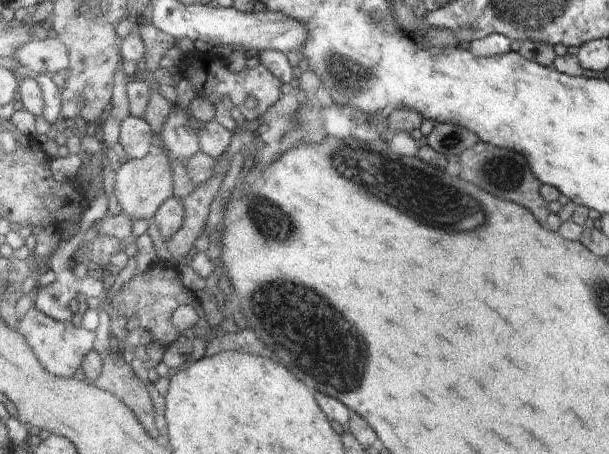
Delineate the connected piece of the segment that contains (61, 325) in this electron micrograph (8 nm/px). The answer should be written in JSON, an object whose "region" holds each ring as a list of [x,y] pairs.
{"region":[[[35,304],[21,319],[19,331],[27,338],[27,342],[44,366],[57,377],[76,377],[81,375],[85,358],[94,350],[96,331],[78,327],[74,322],[62,322],[49,314],[38,310]]]}

